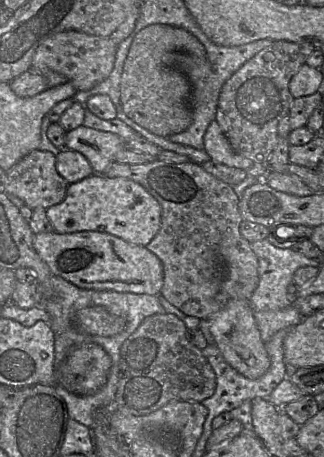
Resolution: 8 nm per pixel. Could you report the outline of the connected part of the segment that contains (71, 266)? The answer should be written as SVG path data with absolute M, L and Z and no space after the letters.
M97 231L38 233L34 248L55 276L84 289L159 296L164 272L161 260L146 247Z

